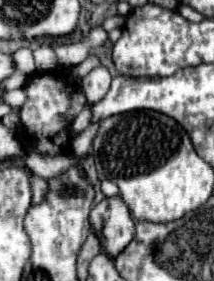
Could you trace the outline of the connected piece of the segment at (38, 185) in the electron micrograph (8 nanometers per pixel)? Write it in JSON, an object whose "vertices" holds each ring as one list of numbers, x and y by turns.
{"vertices":[[32,175,30,177,32,179,32,191,34,191,34,203,38,203,38,201,42,201,44,199,44,193,46,193,46,187,48,187,48,183,44,181,44,179,40,179,40,177,36,177,36,175]]}

